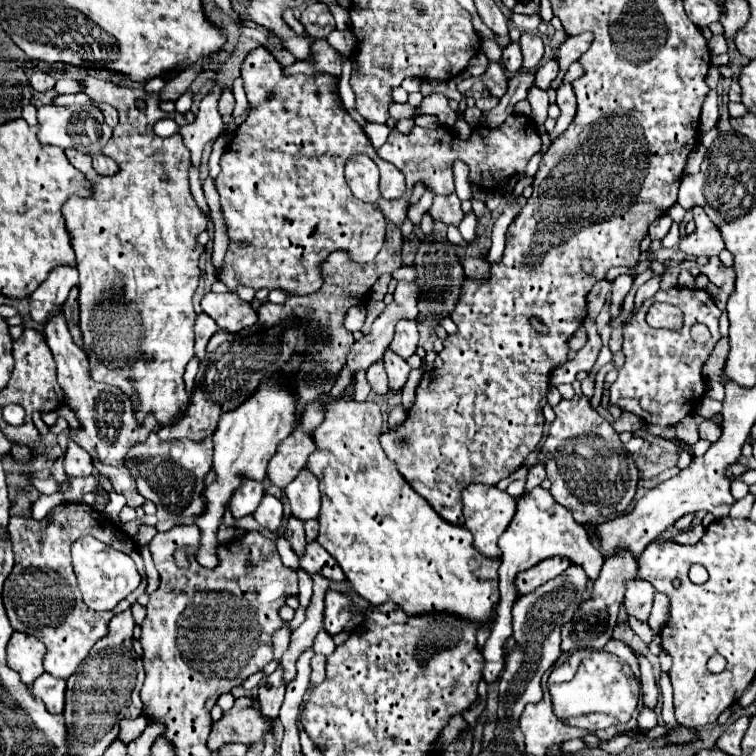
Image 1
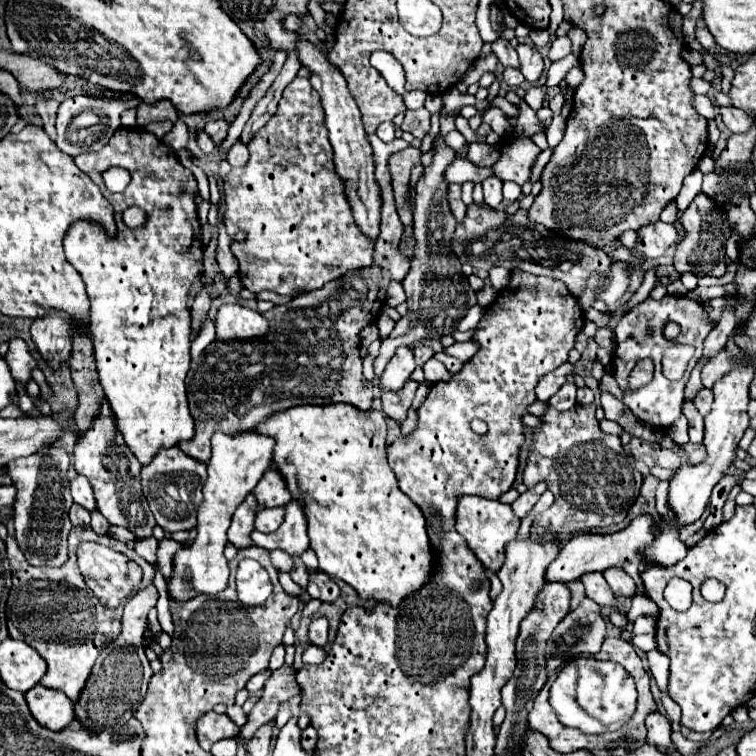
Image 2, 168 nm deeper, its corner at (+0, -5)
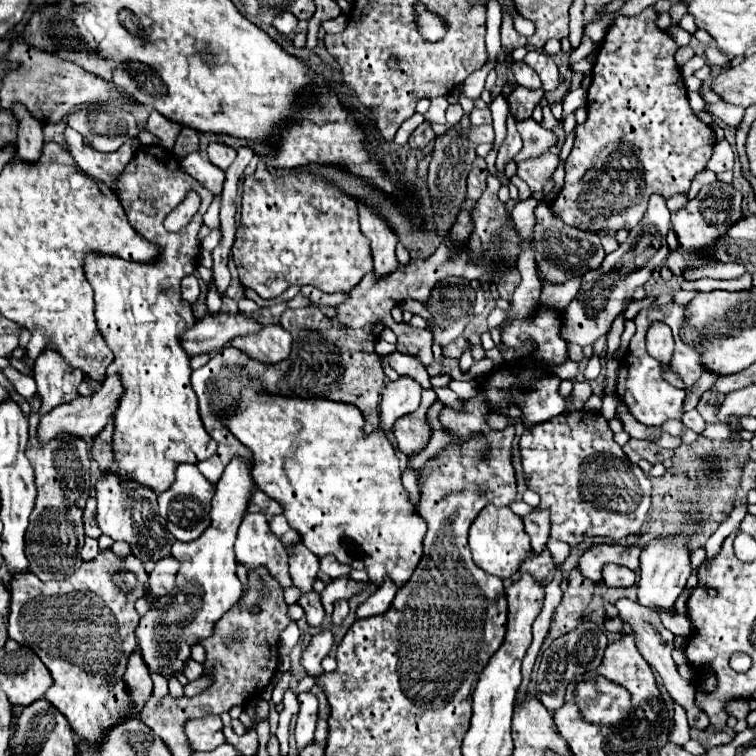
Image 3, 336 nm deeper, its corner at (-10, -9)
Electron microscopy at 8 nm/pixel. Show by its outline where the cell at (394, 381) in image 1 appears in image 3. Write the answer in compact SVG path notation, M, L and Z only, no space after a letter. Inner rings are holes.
M422 389L422 401L420 407L410 413L404 415L402 419L398 419L398 423L394 425L394 435L398 441L398 449L402 453L420 453L428 439L430 439L430 427L426 425L426 409L436 401L436 393L434 389Z

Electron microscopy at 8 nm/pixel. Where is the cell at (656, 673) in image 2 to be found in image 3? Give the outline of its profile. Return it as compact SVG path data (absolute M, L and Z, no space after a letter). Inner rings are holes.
M674 703L674 729L670 733L670 741L678 743L678 745L684 745L688 739L690 739L690 727L688 727L688 721L686 721L686 709L678 703Z

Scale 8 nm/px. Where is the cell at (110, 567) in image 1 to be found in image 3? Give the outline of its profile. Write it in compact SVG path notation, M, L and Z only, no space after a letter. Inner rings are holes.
M116 571L116 573L112 575L112 579L114 579L114 583L118 583L118 587L120 587L124 593L132 591L132 589L136 587L136 583L138 583L138 579L136 579L136 575L134 575L132 571Z

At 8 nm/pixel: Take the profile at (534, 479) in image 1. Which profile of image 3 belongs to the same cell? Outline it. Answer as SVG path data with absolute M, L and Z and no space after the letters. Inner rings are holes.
M534 507L528 515L522 517L524 519L524 529L532 539L532 549L536 553L542 551L542 547L548 541L548 533L550 533L550 511L542 511L540 507Z

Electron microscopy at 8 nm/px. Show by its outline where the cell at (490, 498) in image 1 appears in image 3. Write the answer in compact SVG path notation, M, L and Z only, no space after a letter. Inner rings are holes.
M486 505L478 517L474 519L470 527L470 537L468 537L468 547L472 551L474 563L484 569L490 575L496 575L500 579L512 577L520 569L522 557L530 551L530 537L524 531L522 519L510 511L510 507L494 507Z

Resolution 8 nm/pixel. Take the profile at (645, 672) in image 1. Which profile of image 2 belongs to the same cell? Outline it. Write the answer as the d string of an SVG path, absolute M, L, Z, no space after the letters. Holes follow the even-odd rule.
M660 713L650 715L650 719L646 723L646 729L648 729L648 737L646 737L648 745L654 745L660 751L672 747L672 739L670 739L672 729L670 729L670 723L664 715L660 715Z

